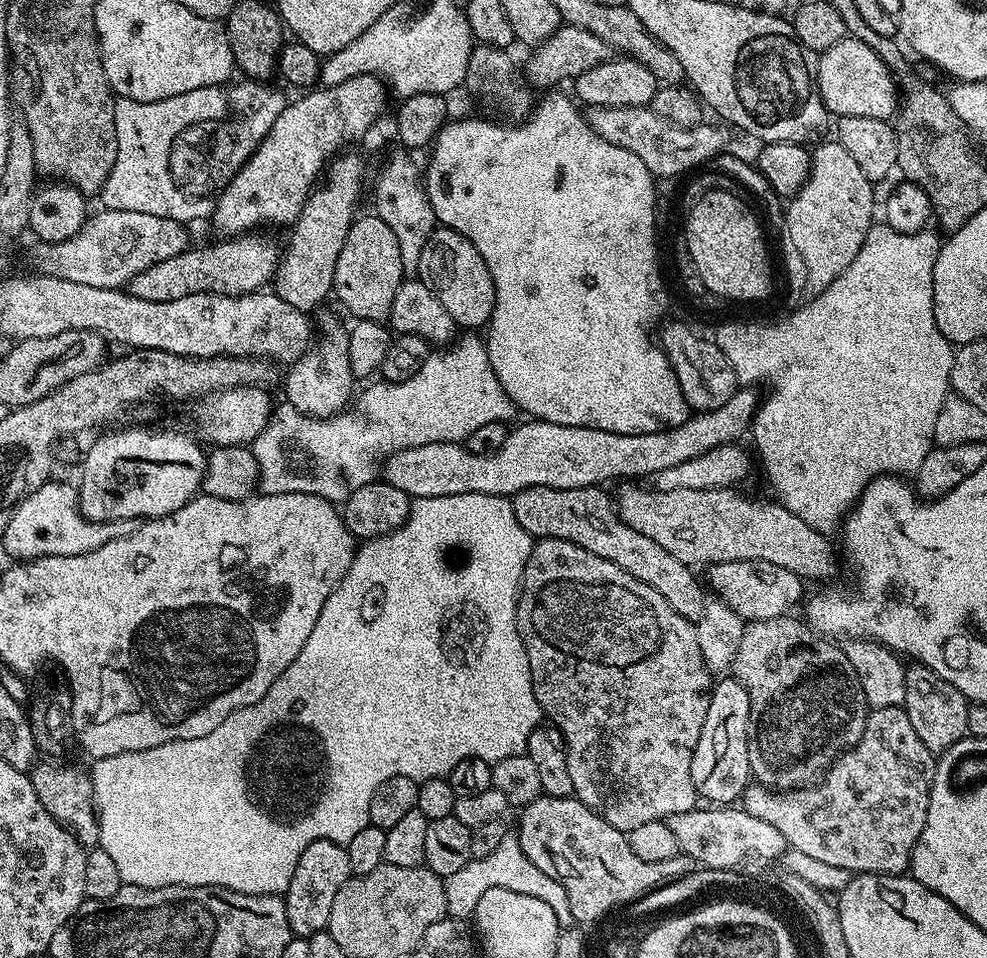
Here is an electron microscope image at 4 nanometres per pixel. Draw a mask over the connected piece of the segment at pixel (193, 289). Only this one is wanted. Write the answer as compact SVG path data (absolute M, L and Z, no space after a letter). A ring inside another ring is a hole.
M260 234L220 238L217 244L208 244L205 248L192 246L182 254L174 254L174 258L154 262L154 266L142 270L142 274L134 274L126 291L132 296L146 298L146 302L174 302L174 298L186 298L186 294L203 292L245 296L248 292L261 291L273 283L276 268L280 265L282 248L270 237L256 235Z

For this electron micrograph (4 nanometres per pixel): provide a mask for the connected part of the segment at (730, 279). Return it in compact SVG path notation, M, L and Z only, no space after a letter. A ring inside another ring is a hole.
M707 192L701 201L698 201L696 205L689 207L687 209L688 221L684 224L684 229L682 229L682 235L686 240L686 245L688 245L690 250L690 258L693 259L693 264L696 267L698 274L701 275L702 282L708 287L709 293L712 296L721 296L724 300L760 300L768 291L772 288L772 264L768 261L768 244L764 241L764 228L760 225L760 220L758 217L752 213L752 208L750 205L744 201L744 198L740 196L735 196L729 192Z

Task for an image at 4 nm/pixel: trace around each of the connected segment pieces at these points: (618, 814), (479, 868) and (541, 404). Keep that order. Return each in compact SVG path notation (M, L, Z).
M536 540L530 558L524 561L524 577L518 587L520 601L516 607L516 631L520 633L524 643L524 658L530 666L532 694L538 698L541 713L564 736L570 782L576 799L625 834L643 826L645 822L667 821L674 814L686 814L686 810L697 807L698 797L694 778L690 778L690 762L706 722L714 676L704 664L702 650L698 650L695 623L682 618L682 614L673 610L670 602L666 602L658 590L646 586L646 582L638 582L634 574L626 574L626 570L614 566L614 562L606 562L606 558L598 558L598 554L590 554L590 550L582 550L582 546L569 540Z
M505 834L502 842L486 858L471 860L458 874L450 874L444 881L446 890L446 910L448 916L454 920L467 921L475 913L478 906L478 898L486 894L486 890L514 890L514 894L530 894L530 898L538 898L546 902L550 910L554 910L554 918L558 918L561 929L573 927L576 924L574 914L570 914L570 898L566 898L566 890L562 882L550 878L550 874L542 874L526 854L522 854L522 846L515 835Z
M556 94L545 95L548 97L533 107L532 115L523 124L501 124L488 118L453 119L445 123L431 145L432 157L428 160L428 174L426 170L422 189L428 196L437 221L471 242L474 250L482 254L482 262L486 262L490 278L494 278L494 310L486 325L488 357L494 374L498 374L498 382L502 382L502 390L510 394L513 405L519 411L521 408L529 412L527 415L534 420L610 430L614 434L650 434L661 432L663 428L673 428L688 419L690 409L666 354L660 349L653 333L652 336L648 333L665 319L664 311L668 308L668 292L664 289L660 260L656 257L657 181L652 172L646 170L646 162L642 162L638 154L630 154L630 150L622 150L622 146L614 146L614 142L598 138L598 134L594 134L594 130L590 130L584 121L583 111L571 95L552 95Z

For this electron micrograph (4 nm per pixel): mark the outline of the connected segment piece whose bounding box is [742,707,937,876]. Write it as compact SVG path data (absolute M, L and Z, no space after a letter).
M903 707L874 708L869 711L864 737L842 753L819 782L789 793L752 782L744 789L742 807L754 814L754 818L770 822L770 826L782 834L789 849L802 851L816 861L841 867L851 874L869 872L879 876L902 876L909 871L912 851L922 834L922 826L926 826L936 761L933 752L922 746L922 738L918 738L914 726L910 726L910 718Z

